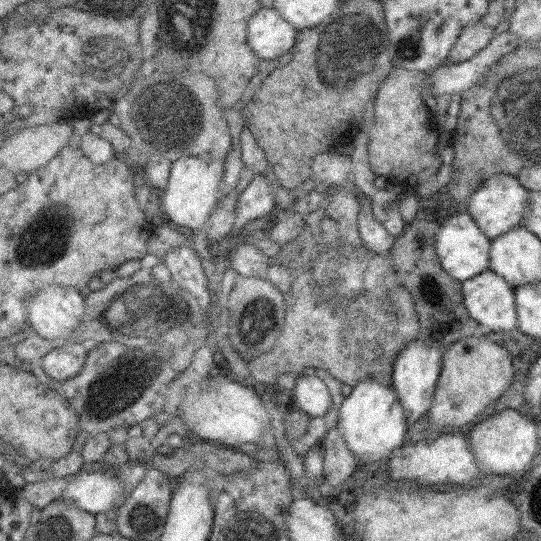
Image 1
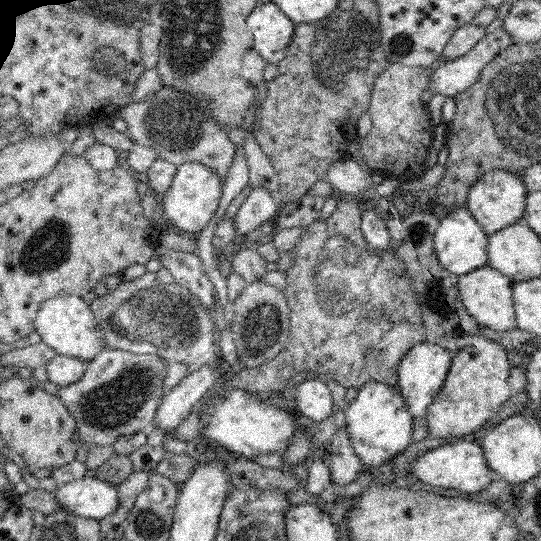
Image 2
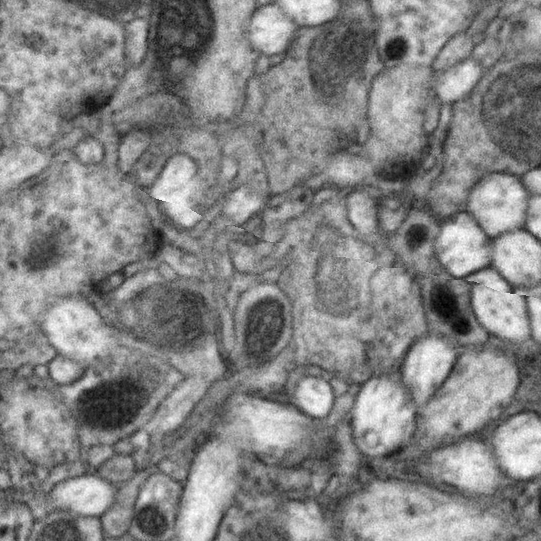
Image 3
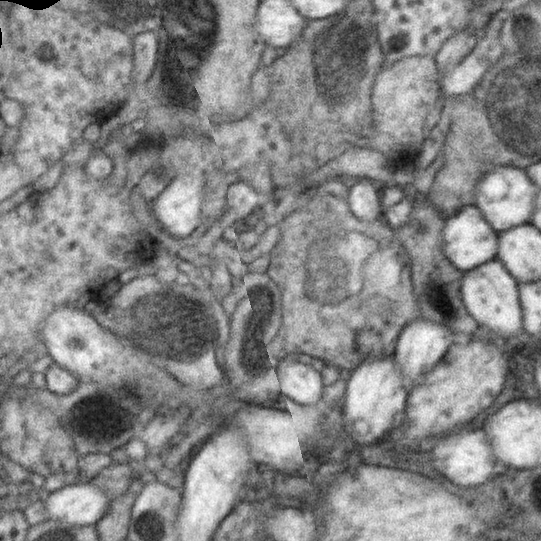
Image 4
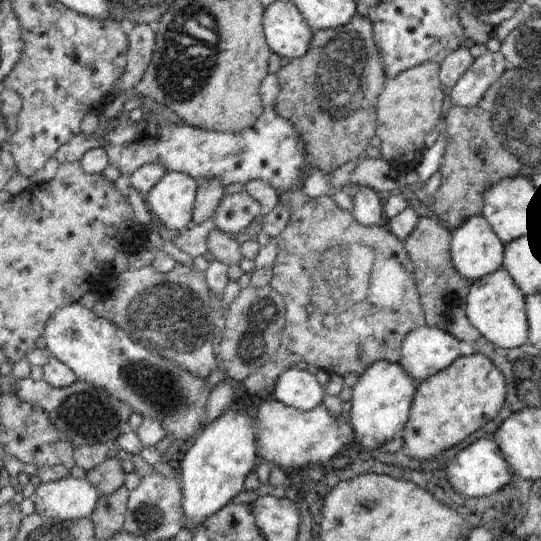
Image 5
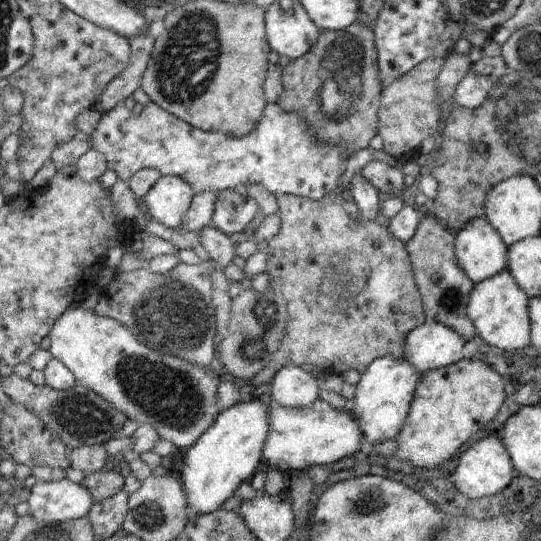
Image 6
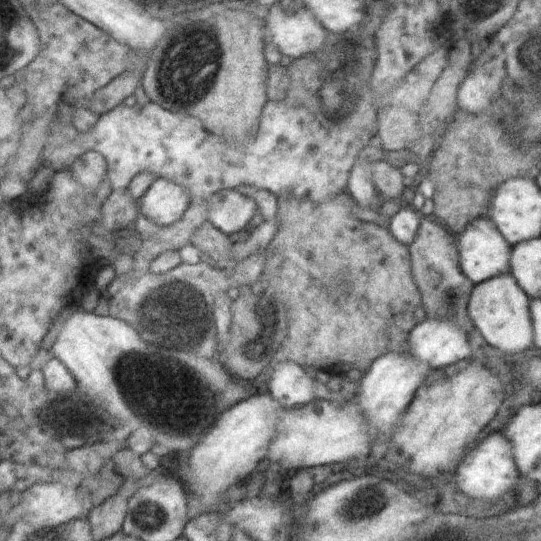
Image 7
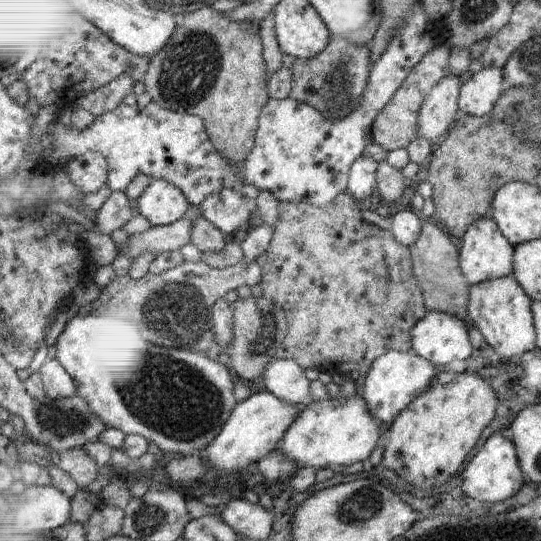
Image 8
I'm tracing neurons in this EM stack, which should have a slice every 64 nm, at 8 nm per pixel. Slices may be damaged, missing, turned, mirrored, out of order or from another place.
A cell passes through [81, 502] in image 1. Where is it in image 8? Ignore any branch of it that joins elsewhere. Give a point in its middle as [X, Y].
[42, 509]

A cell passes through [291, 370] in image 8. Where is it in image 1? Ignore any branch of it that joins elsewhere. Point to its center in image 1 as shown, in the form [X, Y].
[311, 395]

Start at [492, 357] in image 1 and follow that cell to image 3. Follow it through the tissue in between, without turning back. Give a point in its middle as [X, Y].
[484, 382]

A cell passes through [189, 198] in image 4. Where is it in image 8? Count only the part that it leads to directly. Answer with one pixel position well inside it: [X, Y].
[161, 203]

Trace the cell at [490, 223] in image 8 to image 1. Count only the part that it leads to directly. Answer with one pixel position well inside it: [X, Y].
[462, 251]

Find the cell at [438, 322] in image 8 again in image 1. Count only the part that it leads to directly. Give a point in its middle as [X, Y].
[416, 372]

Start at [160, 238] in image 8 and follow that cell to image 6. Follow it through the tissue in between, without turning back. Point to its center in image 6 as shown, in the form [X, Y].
[201, 212]

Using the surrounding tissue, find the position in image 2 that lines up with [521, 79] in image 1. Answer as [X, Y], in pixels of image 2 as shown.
[517, 74]

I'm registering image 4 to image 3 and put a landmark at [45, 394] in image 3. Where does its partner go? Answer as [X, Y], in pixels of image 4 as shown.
[41, 401]

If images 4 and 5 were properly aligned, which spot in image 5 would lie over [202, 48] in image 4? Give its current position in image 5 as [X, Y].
[205, 57]

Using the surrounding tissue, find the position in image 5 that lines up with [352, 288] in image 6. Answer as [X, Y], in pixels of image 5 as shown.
[352, 288]

